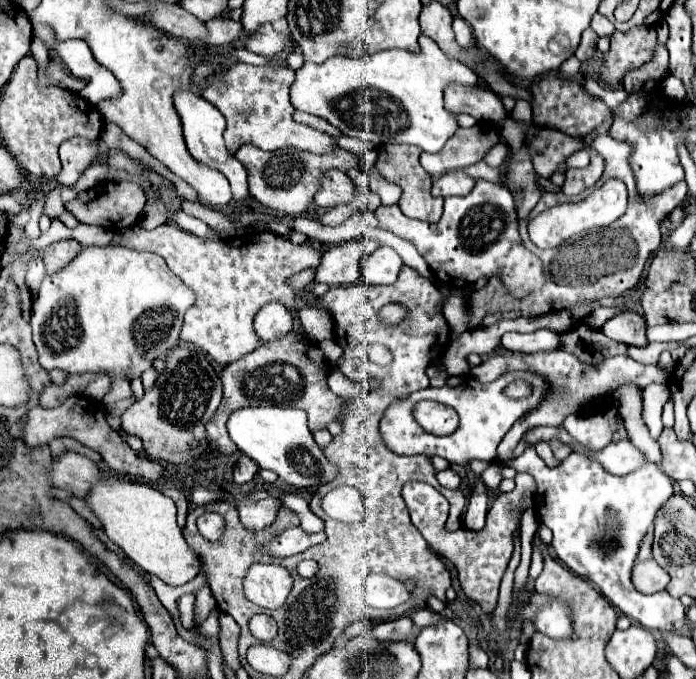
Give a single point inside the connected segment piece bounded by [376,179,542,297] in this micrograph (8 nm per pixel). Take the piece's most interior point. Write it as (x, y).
(478, 235)

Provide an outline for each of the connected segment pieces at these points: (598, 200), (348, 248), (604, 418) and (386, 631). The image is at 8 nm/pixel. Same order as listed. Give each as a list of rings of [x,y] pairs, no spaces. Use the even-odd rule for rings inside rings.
[[[610,179],[606,185],[602,185],[600,189],[596,189],[592,195],[584,197],[582,201],[562,203],[562,205],[556,205],[556,207],[540,213],[528,225],[530,239],[540,249],[548,249],[548,247],[560,245],[564,239],[570,239],[572,235],[576,235],[576,233],[580,233],[584,229],[610,225],[612,221],[616,221],[616,219],[624,215],[626,203],[628,203],[628,189],[626,189],[626,185],[622,181],[618,181],[618,179]]]
[[[352,239],[340,245],[332,245],[328,251],[324,251],[322,261],[316,269],[314,281],[334,285],[354,285],[362,273],[360,273],[360,259],[364,255],[374,253],[378,247],[382,247],[374,239]]]
[[[616,407],[590,417],[571,414],[562,423],[564,429],[588,450],[596,451],[608,445],[618,428],[620,415]]]
[[[398,617],[398,619],[392,619],[392,621],[378,623],[374,627],[374,637],[378,641],[412,639],[412,621],[408,617]]]

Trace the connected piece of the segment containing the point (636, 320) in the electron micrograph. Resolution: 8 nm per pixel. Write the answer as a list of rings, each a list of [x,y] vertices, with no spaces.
[[[620,311],[608,319],[602,327],[602,333],[618,343],[644,347],[646,341],[646,321],[634,311]]]

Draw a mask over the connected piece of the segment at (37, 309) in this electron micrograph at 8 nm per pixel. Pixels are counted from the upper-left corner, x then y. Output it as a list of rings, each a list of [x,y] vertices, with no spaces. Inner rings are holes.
[[[88,245],[88,247],[82,247],[82,251],[66,267],[62,267],[58,273],[44,277],[42,287],[40,287],[40,299],[36,299],[32,303],[32,321],[30,323],[32,323],[32,339],[34,339],[34,345],[38,349],[38,361],[46,371],[50,371],[50,369],[62,369],[66,373],[106,371],[112,377],[120,377],[120,375],[128,375],[128,369],[130,369],[130,377],[142,375],[142,371],[146,371],[146,367],[150,367],[162,355],[162,351],[168,351],[172,345],[176,345],[180,329],[182,329],[182,317],[192,305],[194,305],[194,293],[190,293],[190,289],[186,289],[186,285],[182,285],[182,281],[178,281],[178,277],[174,277],[174,273],[168,269],[166,261],[160,255],[140,253],[136,249],[128,249],[122,245],[106,245],[106,247]]]

